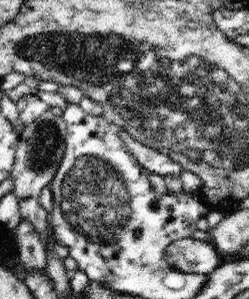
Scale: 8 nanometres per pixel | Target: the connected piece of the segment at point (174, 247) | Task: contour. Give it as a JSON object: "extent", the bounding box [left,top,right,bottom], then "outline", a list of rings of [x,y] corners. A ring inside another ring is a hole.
{"extent":[165,238,223,276],"outline":[[[184,238],[173,241],[165,251],[170,267],[195,276],[212,273],[223,261],[210,240]]]}

